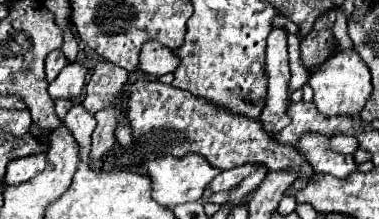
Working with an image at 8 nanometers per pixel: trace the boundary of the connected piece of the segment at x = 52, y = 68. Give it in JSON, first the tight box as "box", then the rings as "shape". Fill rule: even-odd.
{"box":[45,49,67,83],"shape":[[[57,49],[57,51],[51,51],[49,55],[47,55],[47,59],[45,59],[45,73],[47,73],[47,81],[51,83],[59,73],[61,73],[61,69],[67,65],[67,59],[65,59],[65,55]]]}

